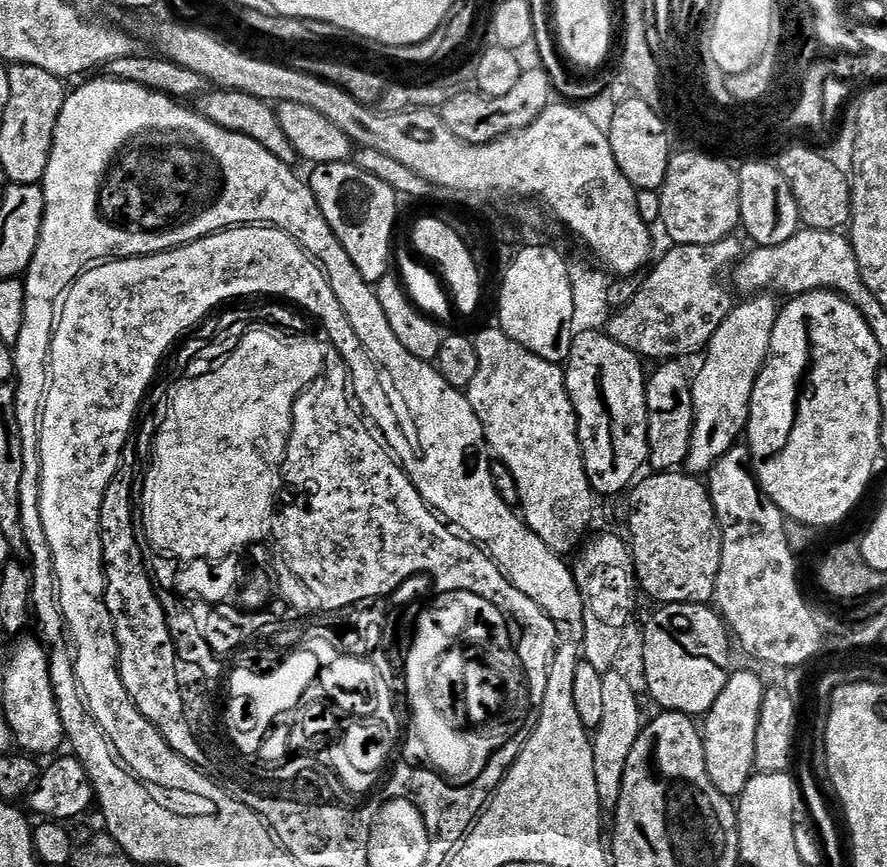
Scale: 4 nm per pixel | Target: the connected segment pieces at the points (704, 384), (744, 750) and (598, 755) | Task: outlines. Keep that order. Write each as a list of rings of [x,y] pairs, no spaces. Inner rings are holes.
[[[761,294],[751,298],[744,298],[733,307],[732,313],[718,326],[714,338],[710,338],[708,347],[703,353],[704,365],[700,373],[691,377],[692,401],[694,402],[694,430],[690,438],[690,448],[686,468],[692,474],[706,474],[741,439],[742,433],[748,427],[748,407],[752,391],[756,385],[758,374],[764,368],[764,362],[768,358],[770,346],[770,334],[774,330],[774,322],[778,311],[777,297],[772,294]]]
[[[733,671],[726,686],[722,686],[722,694],[718,694],[718,702],[714,702],[714,706],[710,706],[710,710],[703,717],[706,774],[710,774],[710,782],[718,786],[723,796],[739,798],[742,790],[746,790],[746,782],[750,782],[756,772],[754,742],[758,735],[758,714],[762,714],[762,698],[765,691],[766,684],[760,679],[759,671]]]
[[[618,669],[602,675],[604,717],[594,729],[592,749],[594,750],[594,778],[597,783],[598,798],[605,813],[613,813],[621,798],[622,779],[625,777],[627,759],[640,737],[644,717],[640,714],[639,693],[632,690],[625,676]]]

